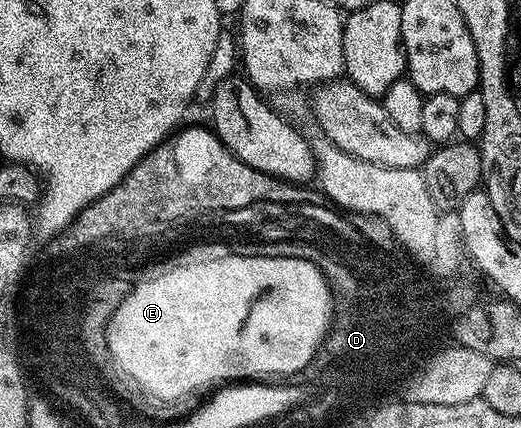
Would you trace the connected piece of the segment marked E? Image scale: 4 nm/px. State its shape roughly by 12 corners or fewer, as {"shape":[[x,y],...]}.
{"shape":[[308,259],[155,273],[110,343],[156,392],[305,371],[332,323]]}

